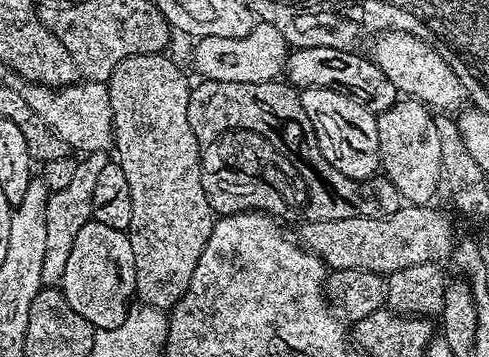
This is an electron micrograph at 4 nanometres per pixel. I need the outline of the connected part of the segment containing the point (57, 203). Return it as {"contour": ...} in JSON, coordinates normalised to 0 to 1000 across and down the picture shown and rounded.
{"contour":[[[219,423],[178,429],[157,457],[151,501],[131,529],[100,546],[94,577],[94,723],[86,731],[86,779],[92,798],[115,801],[129,787],[143,700],[151,700],[151,667],[160,667],[160,644],[168,644],[168,633],[176,633],[188,613],[192,521],[200,485],[225,454],[221,434]]]}

